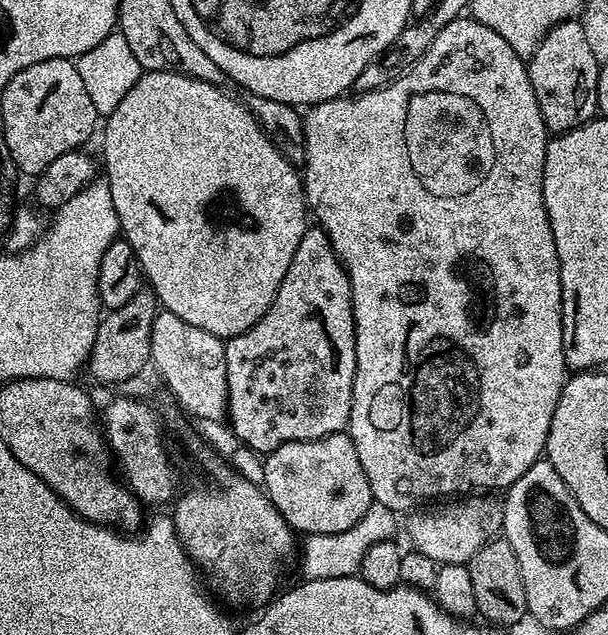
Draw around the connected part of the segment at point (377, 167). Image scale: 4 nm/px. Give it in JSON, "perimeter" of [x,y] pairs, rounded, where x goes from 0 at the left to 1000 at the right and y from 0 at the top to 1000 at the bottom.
{"perimeter":[[[753,28],[735,35],[735,41],[729,41],[729,47],[722,47],[722,54],[712,71],[702,79],[702,85],[696,91],[689,91],[684,104],[669,117],[663,117],[663,123],[656,123],[623,142],[553,151],[548,157],[513,165],[500,178],[498,206],[502,209],[502,249],[498,254],[502,320],[513,345],[516,340],[521,345],[516,348],[535,364],[535,372],[541,376],[548,397],[561,408],[561,416],[567,420],[577,450],[581,512],[584,513],[584,602],[581,603],[571,685],[584,696],[584,715],[590,715],[590,734],[597,734],[597,746],[604,746],[604,759],[610,765],[615,789],[637,797],[645,806],[666,809],[701,791],[719,791],[727,784],[758,784],[766,778],[791,778],[799,772],[811,772],[804,769],[836,772],[847,757],[860,753],[860,746],[867,746],[867,740],[873,740],[873,734],[882,724],[891,723],[900,683],[906,677],[906,658],[913,658],[913,639],[919,639],[919,620],[933,597],[933,575],[926,551],[919,400],[913,394],[913,375],[906,369],[906,350],[900,337],[900,324],[893,318],[893,255],[896,254],[900,203],[893,180],[887,173],[887,161],[880,161],[880,142],[873,142],[873,123],[865,96],[852,88],[847,79],[840,79],[840,72],[834,72],[834,66],[821,54],[814,54],[814,47],[808,47],[808,41],[794,41],[786,31],[776,28]]]}

